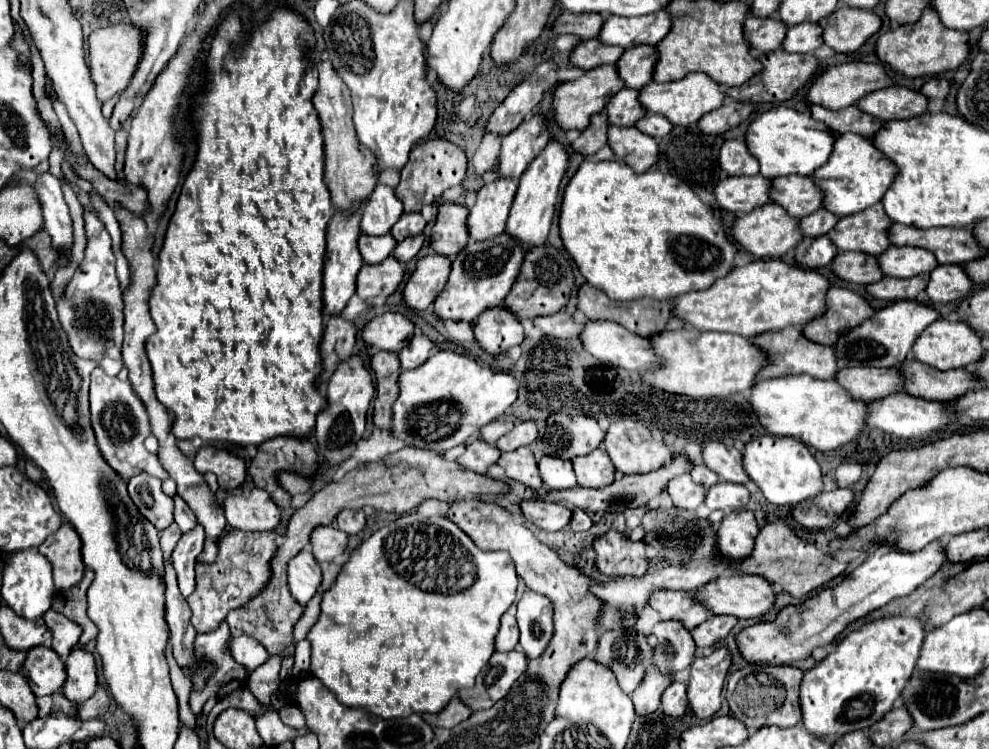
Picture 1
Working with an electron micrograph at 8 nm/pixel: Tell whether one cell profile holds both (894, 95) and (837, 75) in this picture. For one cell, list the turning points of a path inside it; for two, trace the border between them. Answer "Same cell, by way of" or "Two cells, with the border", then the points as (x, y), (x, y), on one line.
Two cells, with the border (855, 105), (862, 96), (894, 84)

